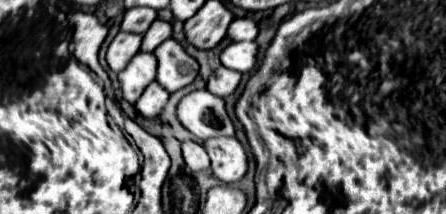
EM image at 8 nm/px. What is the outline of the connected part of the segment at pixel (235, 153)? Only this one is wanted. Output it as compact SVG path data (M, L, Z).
M208 138L204 148L210 156L210 172L216 180L230 184L238 182L246 174L246 150L236 138Z

